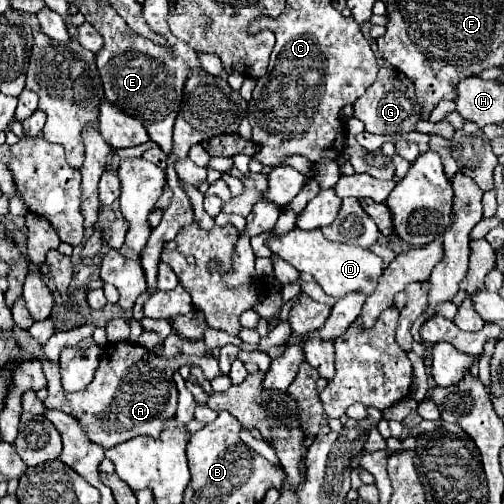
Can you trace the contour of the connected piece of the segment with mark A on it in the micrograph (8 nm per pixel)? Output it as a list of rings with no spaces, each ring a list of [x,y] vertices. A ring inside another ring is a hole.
[[[13,327],[13,333],[19,347],[29,351],[31,357],[39,359],[43,365],[49,389],[45,407],[61,409],[73,415],[83,425],[85,435],[103,449],[111,449],[137,435],[159,437],[165,419],[171,419],[177,409],[177,387],[173,381],[173,373],[181,365],[200,367],[208,381],[222,374],[215,355],[207,349],[203,341],[183,341],[175,333],[171,333],[165,339],[163,357],[155,357],[145,347],[131,345],[129,341],[121,341],[127,345],[107,345],[101,351],[101,363],[91,385],[77,393],[65,393],[61,387],[61,369],[59,365],[49,363],[49,359],[43,353],[43,343],[31,337],[25,329]]]

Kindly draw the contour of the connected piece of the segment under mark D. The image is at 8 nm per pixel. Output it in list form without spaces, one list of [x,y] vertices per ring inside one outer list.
[[[299,227],[291,229],[285,235],[273,235],[267,241],[267,247],[277,253],[279,257],[287,259],[297,271],[307,271],[315,277],[315,281],[323,287],[323,291],[335,299],[345,297],[351,291],[363,291],[371,295],[377,287],[379,275],[383,273],[385,265],[383,259],[371,253],[369,249],[353,247],[353,245],[343,245],[343,243],[331,243],[323,237],[321,229],[311,229],[303,231]]]

